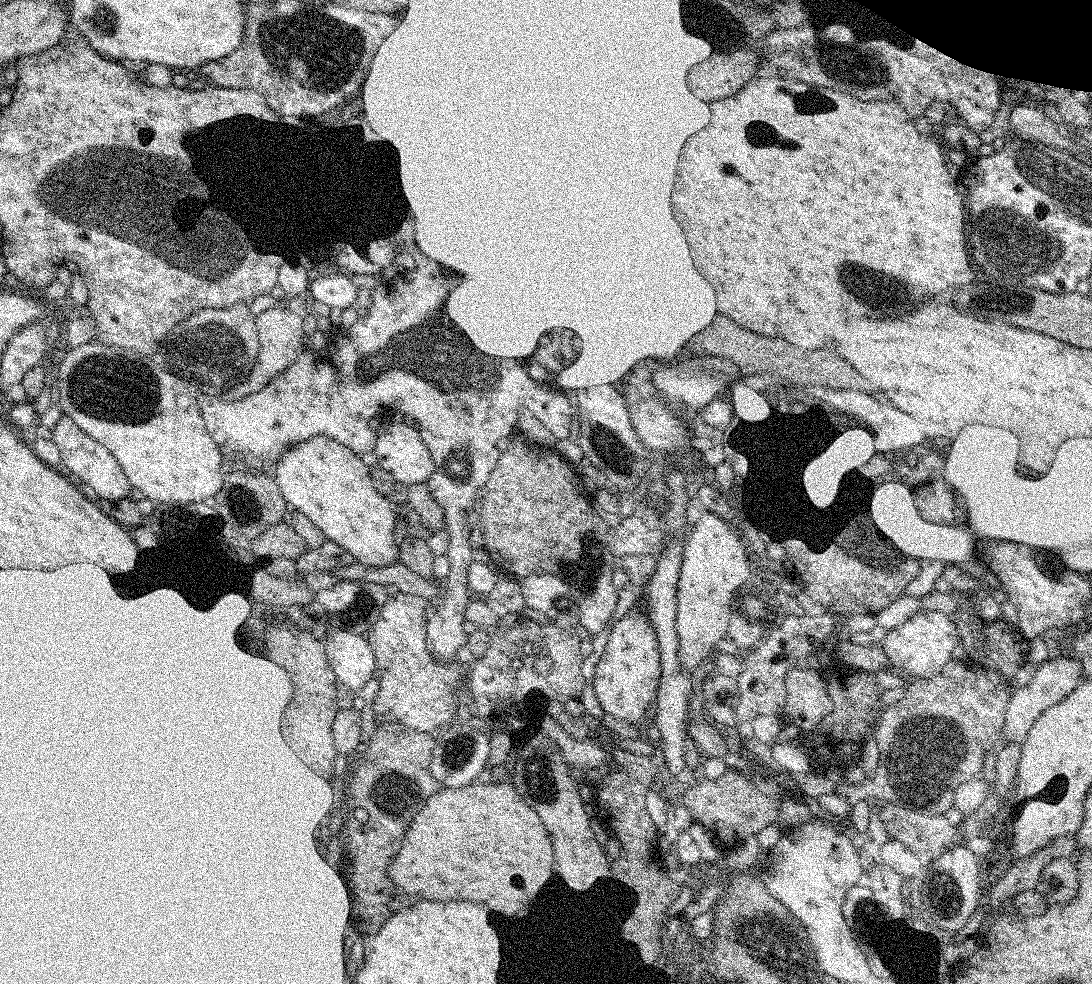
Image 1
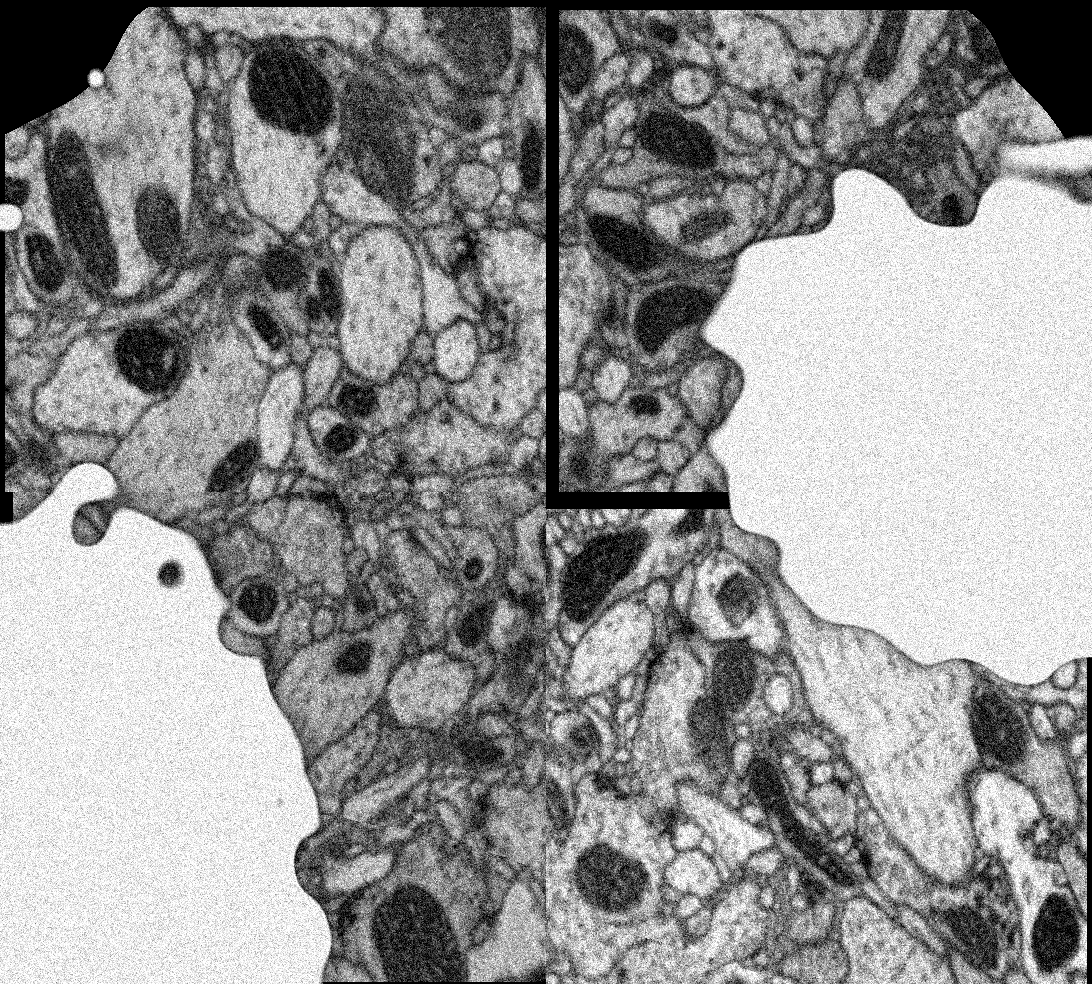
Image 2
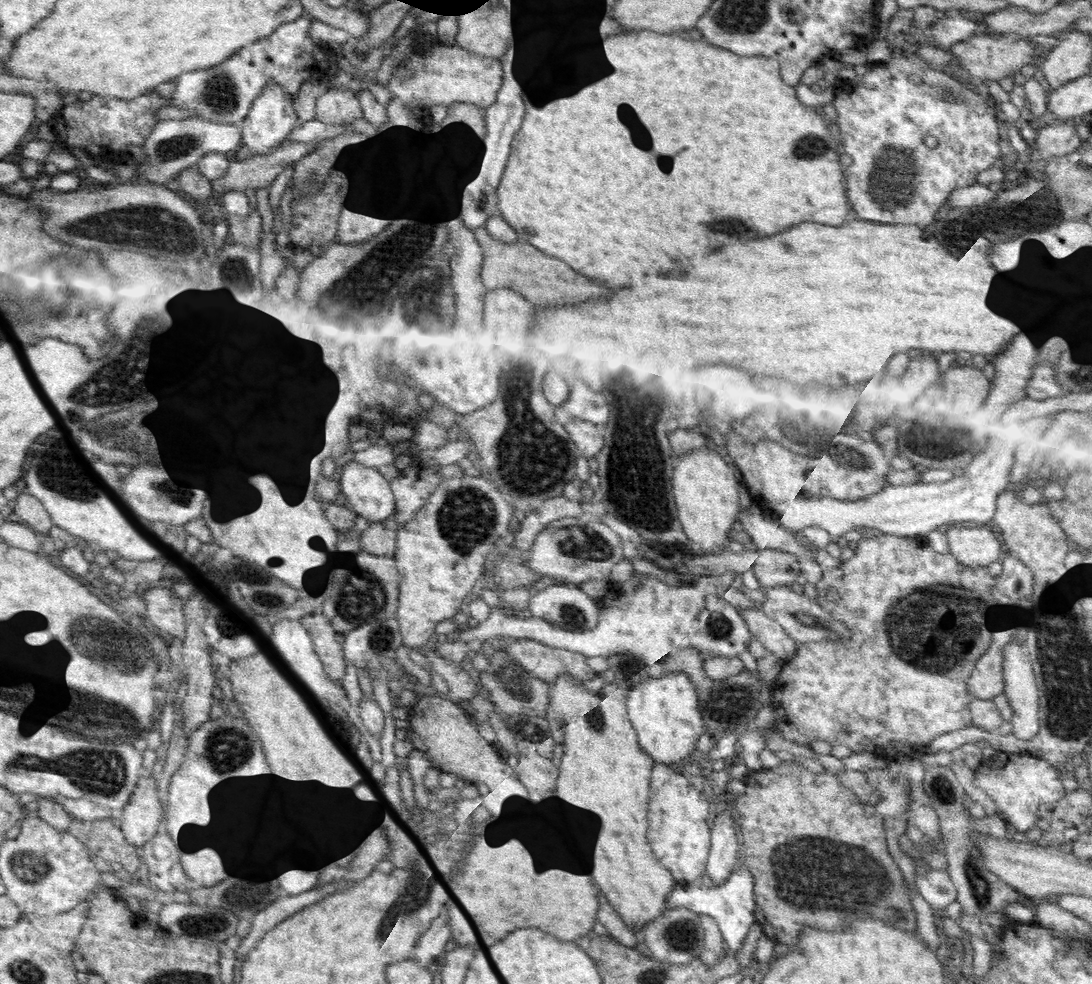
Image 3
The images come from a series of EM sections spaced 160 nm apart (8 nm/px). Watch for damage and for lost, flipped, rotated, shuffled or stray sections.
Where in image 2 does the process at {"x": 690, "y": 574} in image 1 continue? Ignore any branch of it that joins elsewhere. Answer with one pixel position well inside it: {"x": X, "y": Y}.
{"x": 614, "y": 645}

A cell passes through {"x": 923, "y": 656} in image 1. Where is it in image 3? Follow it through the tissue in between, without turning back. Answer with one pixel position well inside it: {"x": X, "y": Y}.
{"x": 972, "y": 547}

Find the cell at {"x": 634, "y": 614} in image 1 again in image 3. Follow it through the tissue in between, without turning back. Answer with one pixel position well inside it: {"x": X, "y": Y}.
{"x": 665, "y": 711}

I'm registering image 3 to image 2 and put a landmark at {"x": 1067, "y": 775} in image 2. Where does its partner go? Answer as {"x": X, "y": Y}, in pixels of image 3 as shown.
{"x": 1080, "y": 182}

